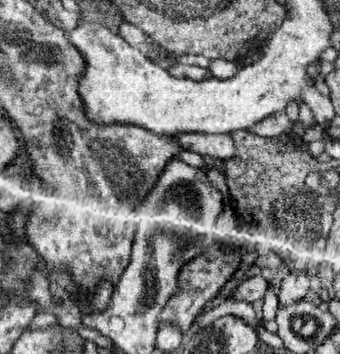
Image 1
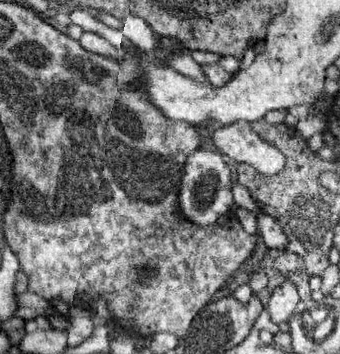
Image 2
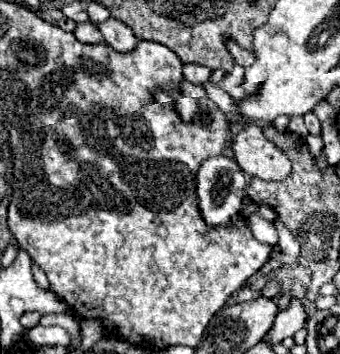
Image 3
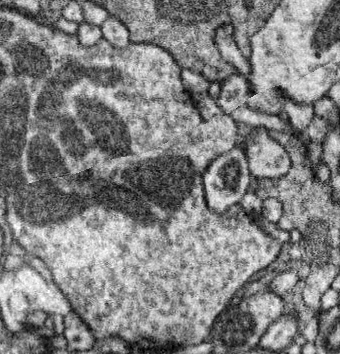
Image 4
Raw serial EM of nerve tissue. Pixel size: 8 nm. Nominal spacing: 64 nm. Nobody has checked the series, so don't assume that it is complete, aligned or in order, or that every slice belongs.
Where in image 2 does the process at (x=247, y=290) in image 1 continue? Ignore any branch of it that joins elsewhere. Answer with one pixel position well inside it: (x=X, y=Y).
(x=258, y=282)

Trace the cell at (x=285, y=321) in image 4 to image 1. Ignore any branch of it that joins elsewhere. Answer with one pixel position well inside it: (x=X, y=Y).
(x=294, y=286)

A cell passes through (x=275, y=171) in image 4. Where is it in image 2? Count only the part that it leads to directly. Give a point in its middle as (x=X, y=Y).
(x=238, y=141)

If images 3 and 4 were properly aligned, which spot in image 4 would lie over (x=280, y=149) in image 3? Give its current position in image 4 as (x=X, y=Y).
(x=282, y=146)

